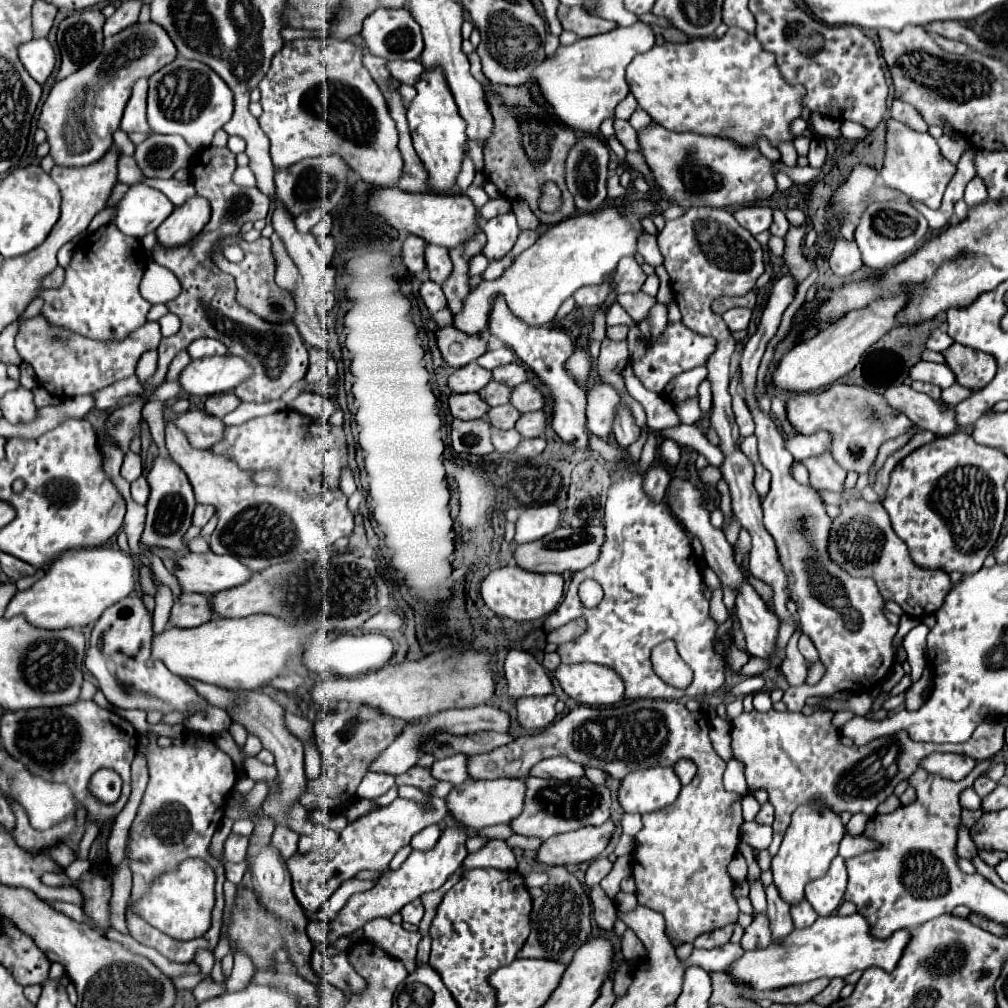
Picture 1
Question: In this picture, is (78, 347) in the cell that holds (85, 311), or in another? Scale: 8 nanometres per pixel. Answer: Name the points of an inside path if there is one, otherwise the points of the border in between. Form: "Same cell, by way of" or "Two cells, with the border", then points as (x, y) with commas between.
Two cells, with the border (39, 315), (51, 326), (70, 330), (76, 335), (99, 342), (121, 341), (128, 338), (137, 328), (140, 328), (148, 321)

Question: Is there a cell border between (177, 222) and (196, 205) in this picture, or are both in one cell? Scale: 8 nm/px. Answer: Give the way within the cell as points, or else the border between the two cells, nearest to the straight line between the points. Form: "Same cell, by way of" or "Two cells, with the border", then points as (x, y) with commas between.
Same cell, by way of (189, 216)

